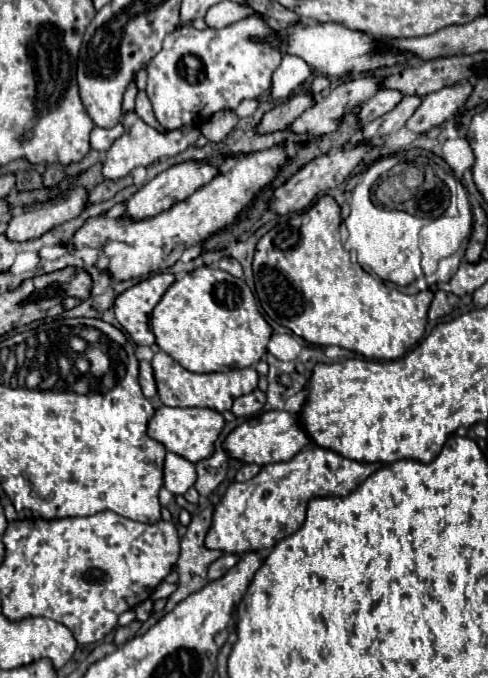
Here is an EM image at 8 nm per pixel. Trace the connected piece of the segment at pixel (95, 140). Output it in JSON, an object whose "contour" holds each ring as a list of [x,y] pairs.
{"contour":[[[119,122],[115,128],[95,128],[91,132],[91,148],[93,150],[99,150],[99,152],[105,152],[111,148],[111,144],[123,134],[123,122]]]}

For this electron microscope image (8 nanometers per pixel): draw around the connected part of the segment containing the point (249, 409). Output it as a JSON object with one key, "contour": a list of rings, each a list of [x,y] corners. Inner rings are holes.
{"contour":[[[253,390],[251,394],[245,394],[245,396],[239,396],[231,408],[231,412],[235,416],[241,416],[241,418],[247,418],[247,416],[253,416],[257,412],[261,412],[265,406],[265,394],[261,390]]]}

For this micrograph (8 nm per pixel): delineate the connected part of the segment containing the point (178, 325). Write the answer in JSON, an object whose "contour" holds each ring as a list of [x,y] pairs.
{"contour":[[[209,266],[195,268],[171,284],[151,314],[151,330],[157,336],[159,348],[189,372],[227,372],[233,368],[255,366],[267,354],[267,342],[273,332],[259,312],[245,280]]]}

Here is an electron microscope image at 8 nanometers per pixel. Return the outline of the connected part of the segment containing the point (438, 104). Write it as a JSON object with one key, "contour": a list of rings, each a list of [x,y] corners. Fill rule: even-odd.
{"contour":[[[455,84],[431,92],[421,100],[421,106],[415,110],[415,114],[407,120],[405,126],[411,132],[423,134],[429,128],[439,126],[445,120],[453,118],[455,112],[465,104],[469,94],[471,94],[471,84]]]}

